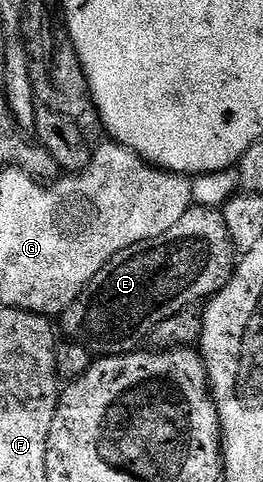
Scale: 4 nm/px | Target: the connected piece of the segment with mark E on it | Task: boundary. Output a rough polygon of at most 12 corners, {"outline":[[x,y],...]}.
{"outline":[[190,205],[91,277],[66,340],[123,355],[223,290],[224,214]]}

